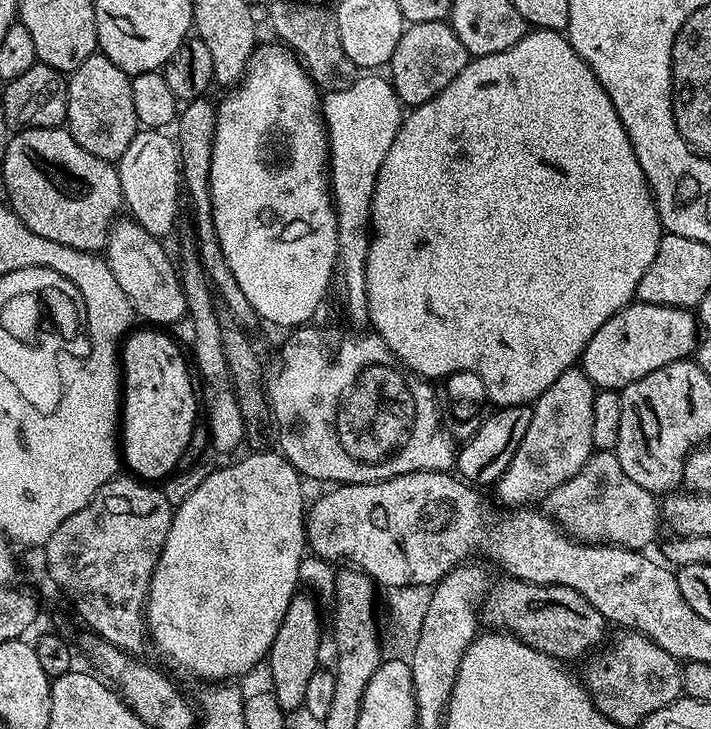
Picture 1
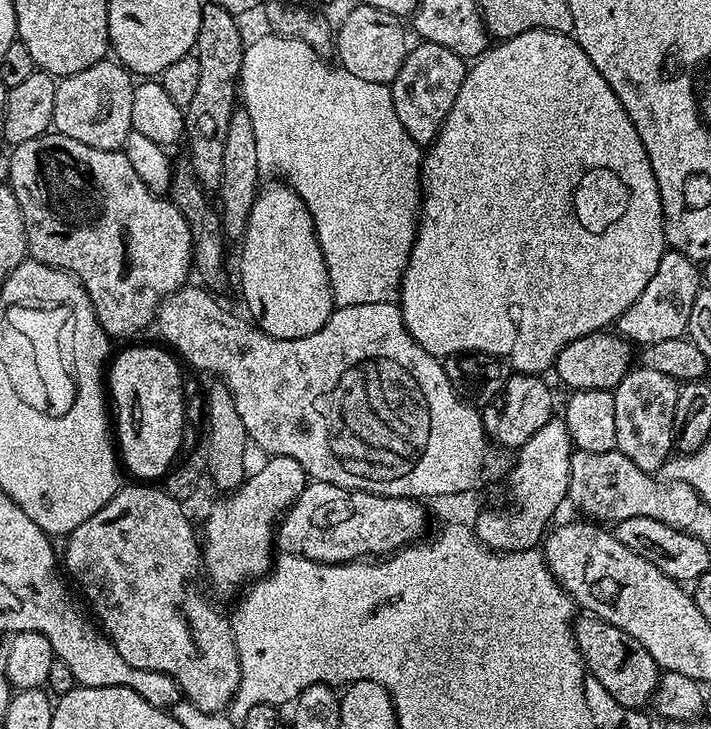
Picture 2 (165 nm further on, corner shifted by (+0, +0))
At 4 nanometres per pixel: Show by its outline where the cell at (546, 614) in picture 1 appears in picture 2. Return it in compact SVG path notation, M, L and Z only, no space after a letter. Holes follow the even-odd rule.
M591 614L580 615L574 620L576 645L590 674L594 674L594 678L598 678L598 682L610 690L610 698L614 698L614 702L624 708L643 709L643 704L647 705L660 687L662 669L656 665L654 658L650 658L646 646L642 646L638 638L630 638L626 630L618 630L618 626Z

